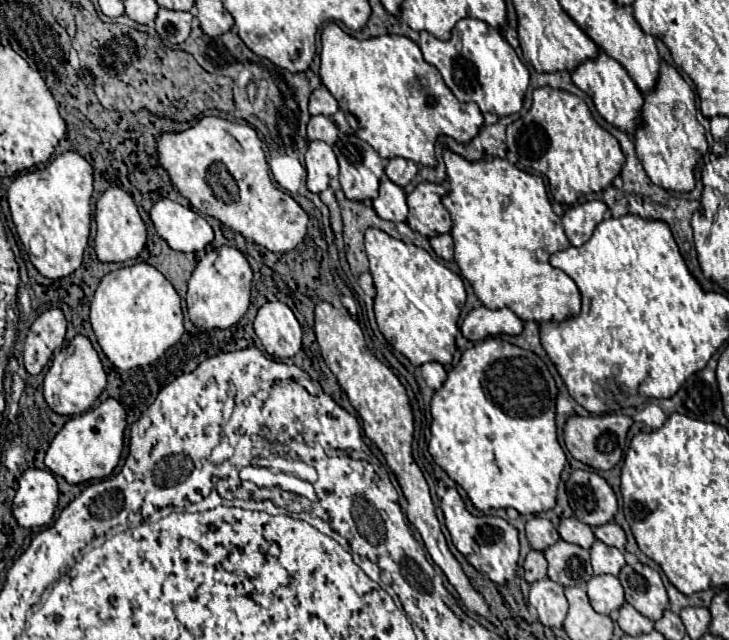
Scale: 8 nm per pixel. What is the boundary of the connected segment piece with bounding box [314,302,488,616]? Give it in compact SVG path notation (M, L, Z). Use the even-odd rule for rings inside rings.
M318 302L316 304L316 324L314 324L314 332L316 332L316 340L320 344L320 352L324 362L328 364L328 368L332 370L332 374L338 378L340 388L348 394L350 404L356 408L356 412L362 418L362 428L364 434L380 448L380 452L384 454L390 470L394 472L406 500L410 506L410 514L414 516L412 524L418 528L424 546L428 548L432 560L442 568L442 572L446 574L448 582L456 588L460 600L476 614L486 614L488 606L482 598L482 594L478 594L470 580L466 578L466 574L462 572L458 560L452 556L452 552L448 550L446 538L442 534L440 522L436 518L436 512L432 508L432 498L430 498L430 490L428 484L420 472L420 468L416 466L414 458L412 458L412 432L414 432L414 416L412 416L412 408L410 408L410 400L406 396L404 386L400 384L400 380L396 378L396 374L384 366L368 348L364 342L364 334L358 326L356 320L352 320L350 314L334 308L330 302Z

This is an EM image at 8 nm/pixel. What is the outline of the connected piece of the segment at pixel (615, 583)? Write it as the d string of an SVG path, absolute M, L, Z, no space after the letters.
M598 574L592 576L586 586L590 604L600 614L614 614L624 604L624 590L616 576Z

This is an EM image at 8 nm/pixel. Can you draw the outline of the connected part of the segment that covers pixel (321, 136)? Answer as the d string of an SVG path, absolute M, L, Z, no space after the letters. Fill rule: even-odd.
M312 116L308 122L308 140L322 140L326 144L334 144L338 138L338 128L328 116Z

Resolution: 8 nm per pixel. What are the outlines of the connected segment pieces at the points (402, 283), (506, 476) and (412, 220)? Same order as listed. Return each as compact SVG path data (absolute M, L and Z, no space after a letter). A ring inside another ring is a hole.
M378 228L366 230L364 246L376 286L376 324L388 344L402 352L414 366L432 360L444 366L450 364L456 352L454 336L458 332L458 318L466 302L462 278L436 262L426 250L414 244L408 246Z
M486 338L462 354L458 366L448 372L444 384L434 392L430 400L432 436L428 452L466 490L478 510L516 508L520 514L546 512L556 504L556 490L566 464L566 454L556 436L556 396L554 378L534 352L522 350L502 338Z
M420 182L406 198L408 202L406 224L428 238L450 232L452 220L448 210L442 206L442 196L446 192L448 190L444 184Z

